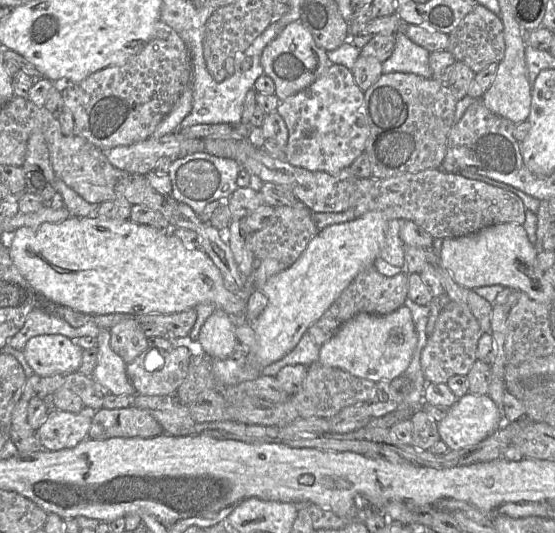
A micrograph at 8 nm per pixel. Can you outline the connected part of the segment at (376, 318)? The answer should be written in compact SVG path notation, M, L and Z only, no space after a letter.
M406 305L386 315L361 312L343 323L320 347L318 362L376 383L381 380L391 380L405 373L417 339L412 313Z

